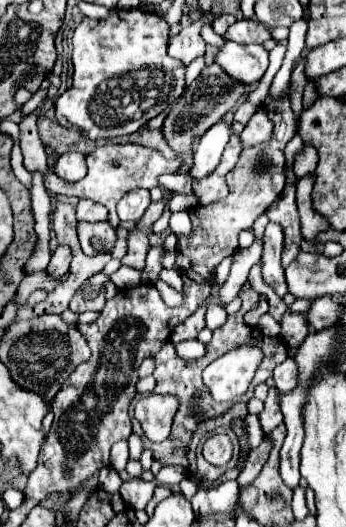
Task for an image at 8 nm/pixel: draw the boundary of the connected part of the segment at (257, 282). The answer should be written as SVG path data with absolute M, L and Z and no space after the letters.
M258 262L255 264L249 273L249 284L253 290L257 290L257 292L261 292L261 294L265 294L267 298L273 298L275 296L275 292L273 292L273 288L270 285L265 283L261 275L261 264Z

